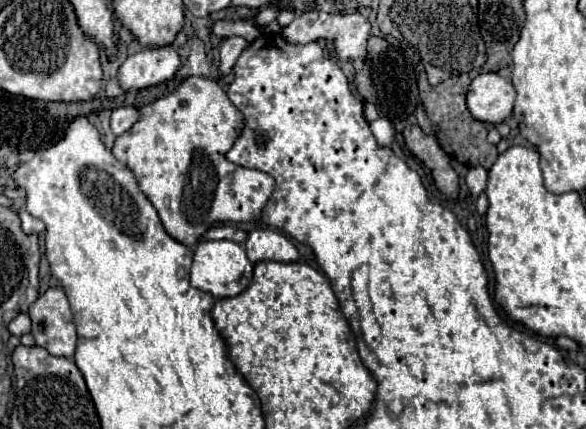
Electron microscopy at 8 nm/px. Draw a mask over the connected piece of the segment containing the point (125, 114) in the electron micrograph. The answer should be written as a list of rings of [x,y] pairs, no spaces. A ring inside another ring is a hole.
[[[123,105],[123,107],[113,109],[111,111],[111,131],[115,135],[121,135],[121,133],[129,131],[137,123],[137,117],[141,117],[141,113],[133,105]]]

